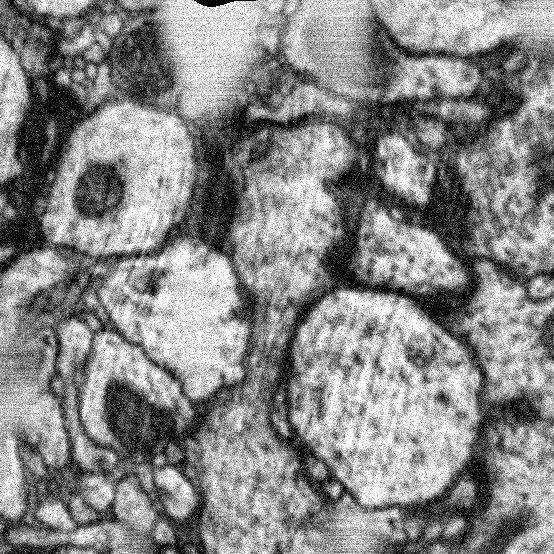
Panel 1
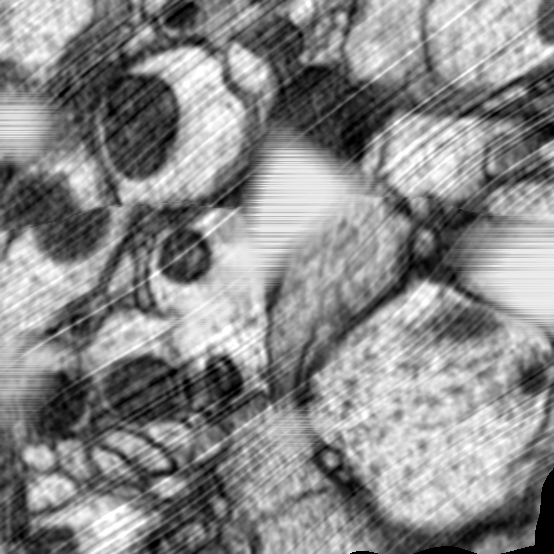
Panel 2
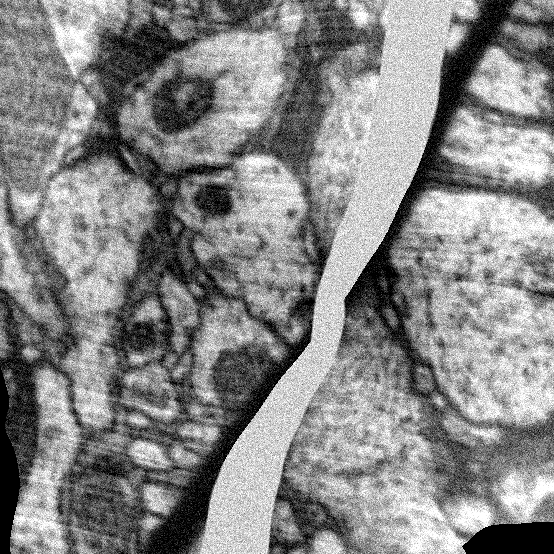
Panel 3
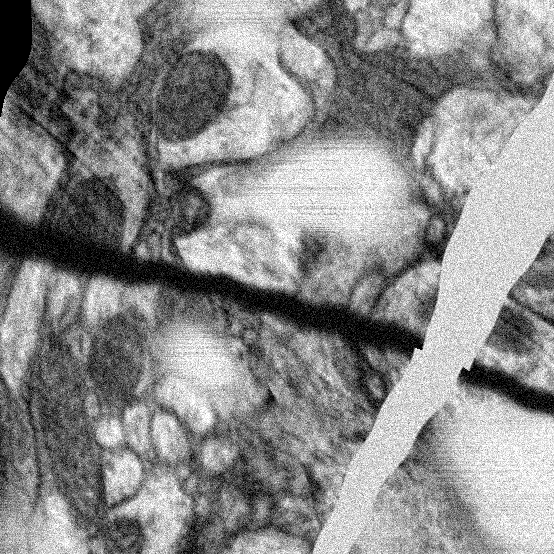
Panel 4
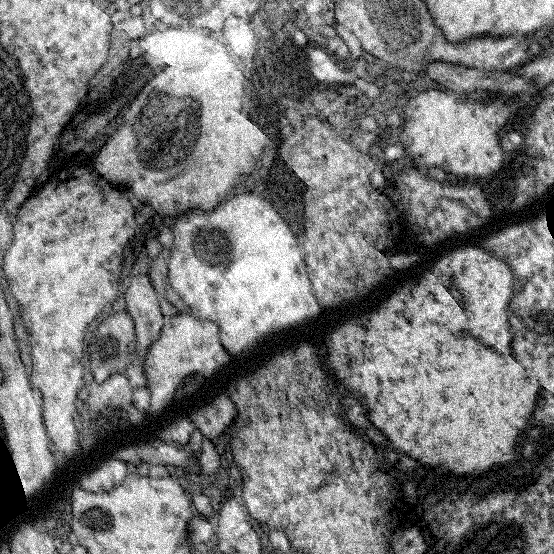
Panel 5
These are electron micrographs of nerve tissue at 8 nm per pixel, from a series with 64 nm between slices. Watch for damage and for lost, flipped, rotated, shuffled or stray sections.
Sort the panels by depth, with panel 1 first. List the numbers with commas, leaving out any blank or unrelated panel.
1, 3, 5, 2, 4

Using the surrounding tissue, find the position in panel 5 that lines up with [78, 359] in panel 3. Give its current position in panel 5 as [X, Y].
[49, 384]

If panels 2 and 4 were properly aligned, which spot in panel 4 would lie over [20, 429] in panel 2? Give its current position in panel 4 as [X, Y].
[91, 406]

